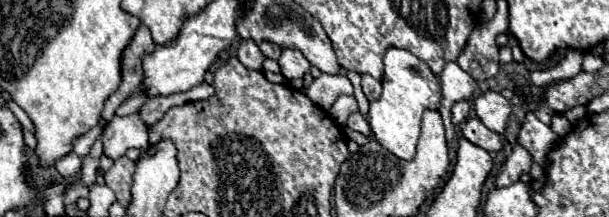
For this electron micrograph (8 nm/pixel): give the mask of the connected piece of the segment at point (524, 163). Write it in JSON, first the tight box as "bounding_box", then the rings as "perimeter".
{"bounding_box":[496,144,532,186],"perimeter":[[[516,144],[512,148],[512,154],[502,162],[502,168],[496,176],[496,186],[510,186],[518,182],[520,174],[530,172],[530,164],[532,164],[530,154],[520,144]]]}

